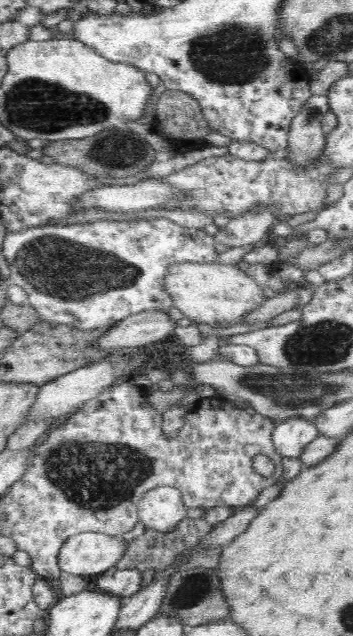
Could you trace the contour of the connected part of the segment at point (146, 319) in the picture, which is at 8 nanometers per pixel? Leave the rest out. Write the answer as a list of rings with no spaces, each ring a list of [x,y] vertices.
[[[151,310],[130,315],[109,329],[109,334],[93,343],[97,348],[112,350],[118,347],[138,347],[163,341],[174,333],[178,325],[167,314]]]

